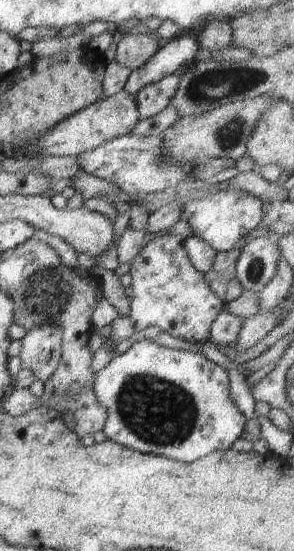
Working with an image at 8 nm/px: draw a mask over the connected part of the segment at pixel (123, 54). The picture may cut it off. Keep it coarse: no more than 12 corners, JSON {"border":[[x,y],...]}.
{"border":[[124,34],[115,61],[130,71],[147,64],[162,41],[153,35]]}

